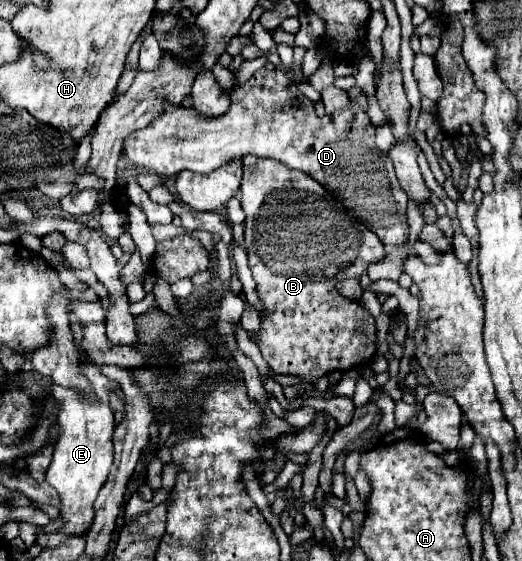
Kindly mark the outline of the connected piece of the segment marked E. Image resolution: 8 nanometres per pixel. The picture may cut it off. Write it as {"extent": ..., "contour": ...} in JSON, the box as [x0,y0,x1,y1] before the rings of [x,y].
{"extent":[45,358,115,538],"contour":[[[83,358],[83,362],[85,362],[85,374],[87,374],[87,378],[91,380],[91,384],[93,384],[93,388],[95,388],[97,400],[87,400],[87,398],[83,398],[81,394],[77,394],[77,392],[71,390],[71,388],[53,386],[53,396],[55,396],[55,400],[59,402],[59,418],[57,418],[57,424],[59,424],[59,428],[61,428],[61,438],[59,438],[59,442],[55,444],[53,462],[51,462],[51,466],[47,468],[47,476],[45,476],[45,480],[47,480],[47,482],[59,492],[59,496],[61,496],[59,508],[61,508],[61,522],[63,522],[63,526],[59,528],[59,532],[65,534],[65,536],[69,536],[69,538],[71,538],[71,536],[83,536],[83,534],[91,528],[91,522],[93,522],[93,516],[95,516],[95,512],[93,512],[93,502],[95,502],[99,490],[103,488],[103,484],[105,484],[105,480],[107,480],[107,474],[109,474],[109,468],[111,468],[111,464],[113,464],[113,442],[111,442],[111,438],[113,438],[115,422],[113,422],[113,412],[111,412],[111,408],[109,408],[109,396],[107,396],[107,394],[111,392],[111,382],[109,382],[103,374],[99,374],[99,370],[97,370],[95,364],[87,362],[85,358]]]}

